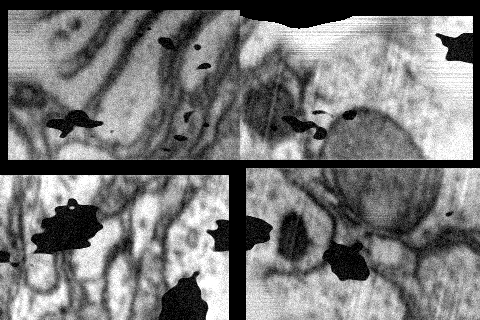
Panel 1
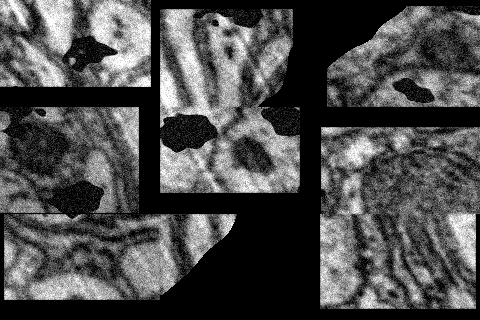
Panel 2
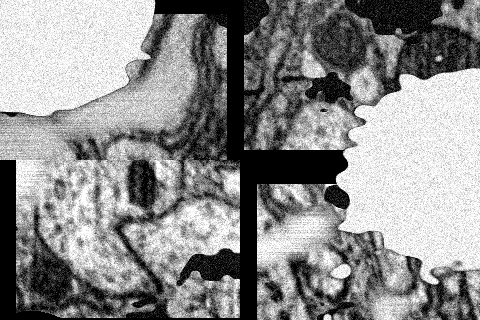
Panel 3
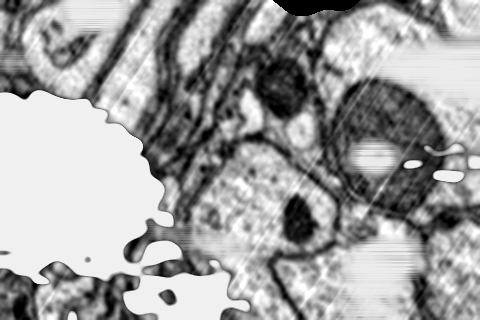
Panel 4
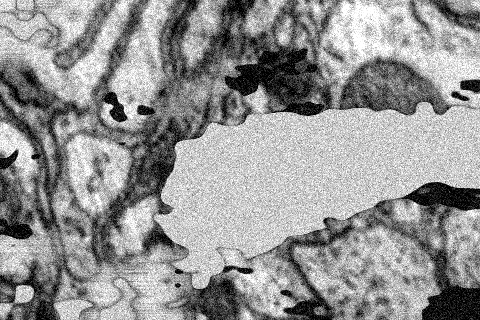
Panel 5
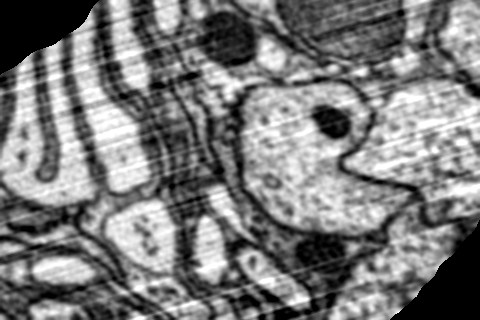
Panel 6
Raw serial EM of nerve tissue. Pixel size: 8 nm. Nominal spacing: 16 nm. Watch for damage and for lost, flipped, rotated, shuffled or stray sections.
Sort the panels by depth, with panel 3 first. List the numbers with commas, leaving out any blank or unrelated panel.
3, 1, 4, 2, 5, 6

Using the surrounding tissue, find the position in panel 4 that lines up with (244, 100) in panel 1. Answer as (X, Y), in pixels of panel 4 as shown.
(255, 75)

